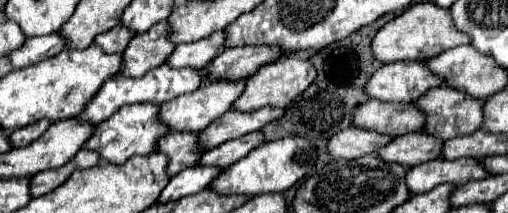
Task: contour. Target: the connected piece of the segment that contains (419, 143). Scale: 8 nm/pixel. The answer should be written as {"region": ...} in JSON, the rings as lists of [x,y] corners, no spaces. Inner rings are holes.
{"region":[[[406,133],[388,143],[384,149],[380,149],[380,155],[384,157],[384,161],[414,167],[418,163],[440,159],[442,143],[444,143],[442,139],[430,133]]]}

